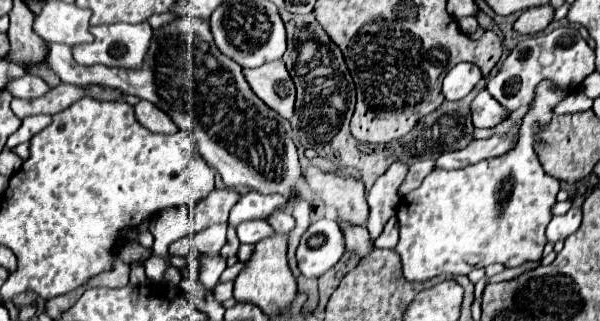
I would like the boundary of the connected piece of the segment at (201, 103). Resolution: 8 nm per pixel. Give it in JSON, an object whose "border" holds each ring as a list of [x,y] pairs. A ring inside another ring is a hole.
{"border":[[[174,18],[170,24],[154,30],[150,48],[146,52],[146,58],[140,68],[110,68],[102,64],[92,66],[80,66],[76,60],[72,60],[72,48],[66,44],[48,44],[48,64],[50,68],[60,76],[64,84],[74,86],[88,86],[96,84],[102,88],[120,90],[122,94],[132,94],[142,100],[152,102],[162,112],[166,112],[178,128],[182,130],[196,130],[200,124],[200,132],[204,132],[204,160],[210,168],[216,168],[216,172],[222,176],[226,186],[248,186],[250,190],[256,190],[260,194],[282,194],[286,198],[286,204],[280,210],[288,210],[292,204],[292,198],[298,194],[298,180],[302,176],[296,146],[292,142],[292,128],[290,122],[272,112],[250,88],[244,80],[242,68],[228,60],[228,56],[220,54],[206,18]]]}

